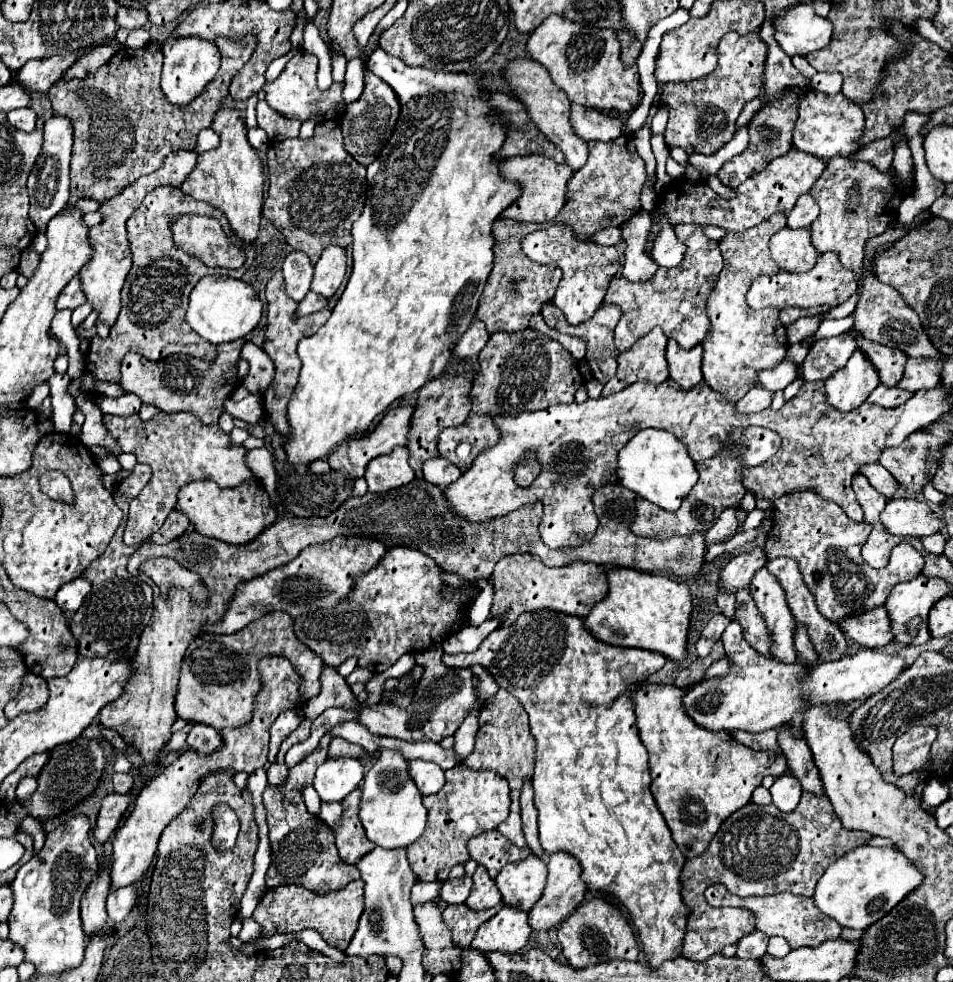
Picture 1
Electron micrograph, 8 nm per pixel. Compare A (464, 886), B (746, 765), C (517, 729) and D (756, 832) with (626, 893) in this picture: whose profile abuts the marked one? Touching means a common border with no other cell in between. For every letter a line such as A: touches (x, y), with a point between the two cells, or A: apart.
A: apart
B: touches (651, 777)
C: touches (528, 726)
D: touches (684, 905)

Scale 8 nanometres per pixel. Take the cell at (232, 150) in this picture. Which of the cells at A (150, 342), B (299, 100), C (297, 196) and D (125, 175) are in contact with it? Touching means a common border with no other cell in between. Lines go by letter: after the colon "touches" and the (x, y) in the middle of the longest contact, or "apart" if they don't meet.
A: touches (211, 204)
B: apart
C: touches (262, 206)
D: touches (213, 116)

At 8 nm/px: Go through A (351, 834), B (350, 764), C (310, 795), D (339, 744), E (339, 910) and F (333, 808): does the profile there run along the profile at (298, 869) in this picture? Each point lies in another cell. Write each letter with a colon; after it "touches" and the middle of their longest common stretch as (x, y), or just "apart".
A: touches (337, 850)
B: touches (317, 769)
C: touches (305, 803)
D: touches (328, 746)
E: touches (311, 889)
F: touches (325, 822)

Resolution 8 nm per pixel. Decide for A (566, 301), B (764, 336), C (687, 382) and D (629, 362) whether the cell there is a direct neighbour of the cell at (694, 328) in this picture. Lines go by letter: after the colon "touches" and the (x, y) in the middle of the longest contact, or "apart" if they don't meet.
A: touches (608, 286)
B: touches (711, 292)
C: touches (681, 346)
D: touches (647, 334)

